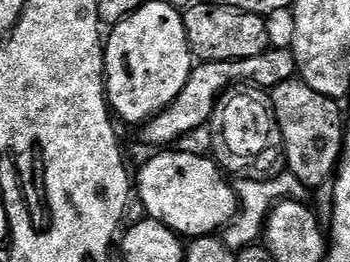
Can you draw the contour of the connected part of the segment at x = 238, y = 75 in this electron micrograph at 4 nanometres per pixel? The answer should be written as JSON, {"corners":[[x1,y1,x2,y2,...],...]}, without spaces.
{"corners":[[269,47,262,55,254,55,250,59,237,61,202,61,193,68,190,79,186,79,186,87,178,95,174,103,170,103,158,115,154,115,142,126,144,141,152,147,172,147,179,137,192,133,209,124,216,100,231,85,256,85,259,89,274,90,282,83,293,80,297,76,296,60,291,48,276,49]]}

